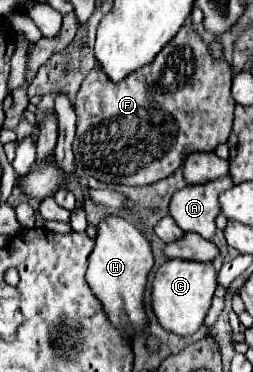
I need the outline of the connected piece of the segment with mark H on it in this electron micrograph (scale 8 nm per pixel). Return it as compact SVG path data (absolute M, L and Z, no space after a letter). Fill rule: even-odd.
M118 215L102 217L102 221L98 223L96 245L88 259L86 279L92 291L96 293L96 297L100 299L100 303L104 305L104 311L114 327L128 333L136 333L140 327L144 327L146 313L142 301L144 301L146 279L152 265L154 259L152 259L150 243L134 223Z

